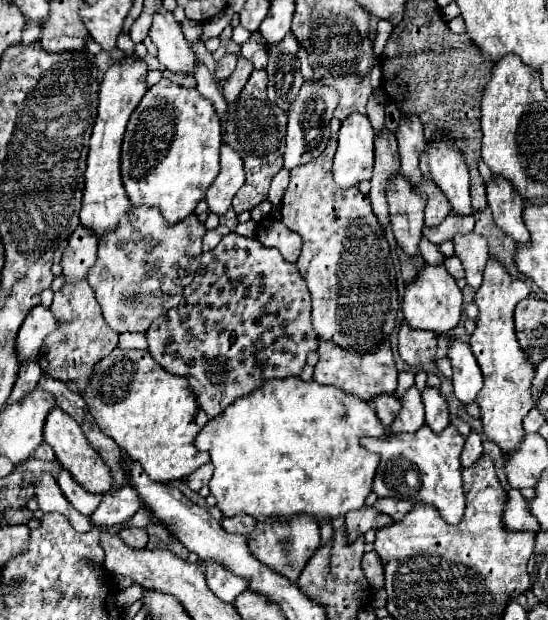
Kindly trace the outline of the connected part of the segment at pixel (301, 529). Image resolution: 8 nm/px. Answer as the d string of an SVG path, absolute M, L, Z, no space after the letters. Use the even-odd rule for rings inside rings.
M297 516L289 524L263 522L263 524L257 524L255 532L247 538L247 544L249 544L249 550L265 566L271 566L275 572L279 572L279 574L287 576L289 580L297 582L305 564L309 562L309 558L321 546L321 542L319 542L319 522L315 518L305 518L305 516Z

